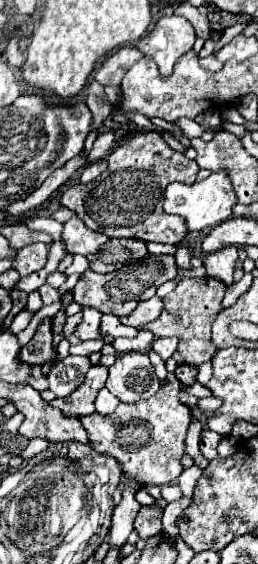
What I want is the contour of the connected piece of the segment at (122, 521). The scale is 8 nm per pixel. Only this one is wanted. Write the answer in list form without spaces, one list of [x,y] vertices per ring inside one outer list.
[[[125,488],[123,490],[123,500],[113,510],[109,546],[121,548],[127,542],[129,534],[133,532],[133,522],[139,514],[139,508],[141,508],[141,504],[135,500],[135,488]]]

